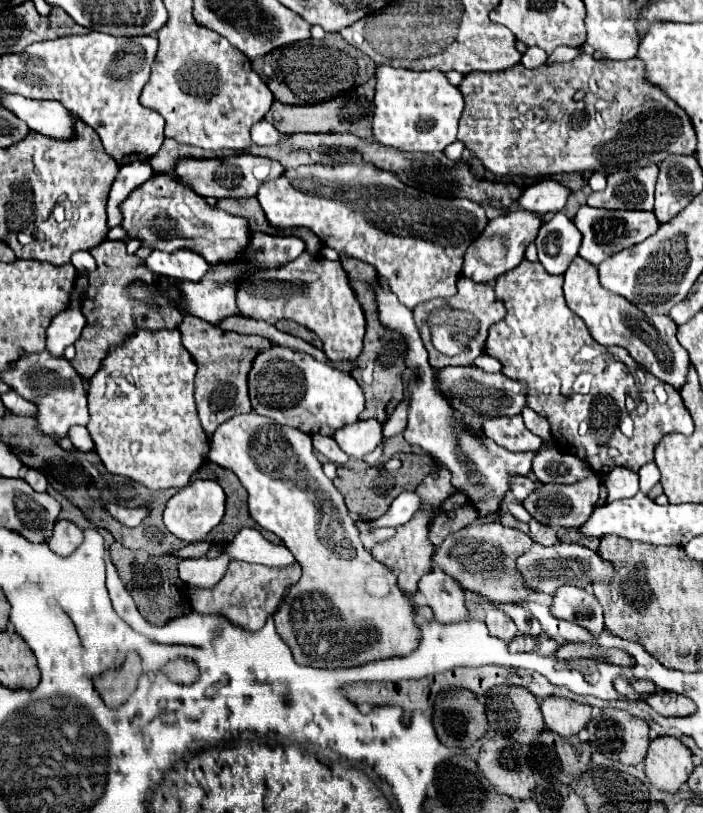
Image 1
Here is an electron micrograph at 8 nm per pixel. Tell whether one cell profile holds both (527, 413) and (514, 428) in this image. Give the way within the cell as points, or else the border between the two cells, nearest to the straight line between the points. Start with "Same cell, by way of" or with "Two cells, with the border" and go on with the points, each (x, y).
Two cells, with the border (521, 414), (526, 428), (530, 430), (530, 432), (533, 432), (533, 434), (535, 434), (536, 436), (539, 436), (544, 442)

